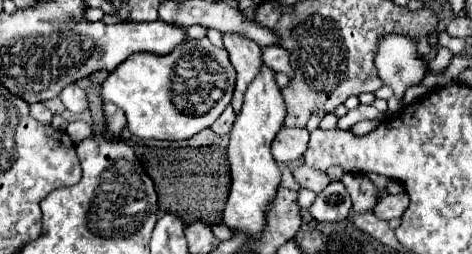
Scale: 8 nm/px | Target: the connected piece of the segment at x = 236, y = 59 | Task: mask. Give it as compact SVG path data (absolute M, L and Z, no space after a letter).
M223 34L223 46L227 48L231 62L237 70L237 86L233 94L231 106L235 112L241 110L243 94L247 86L253 82L253 78L259 74L261 68L261 46L257 46L253 40L241 36L241 34Z

